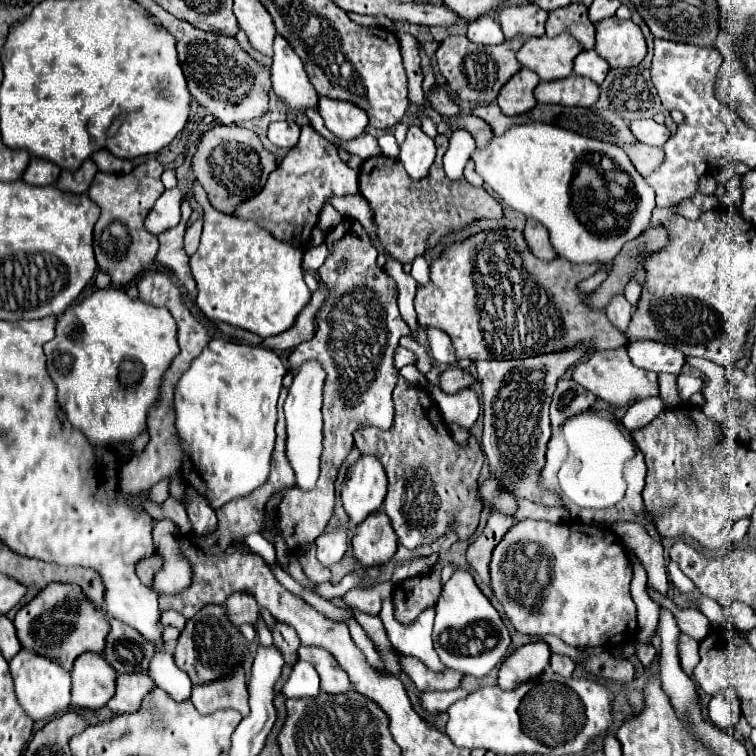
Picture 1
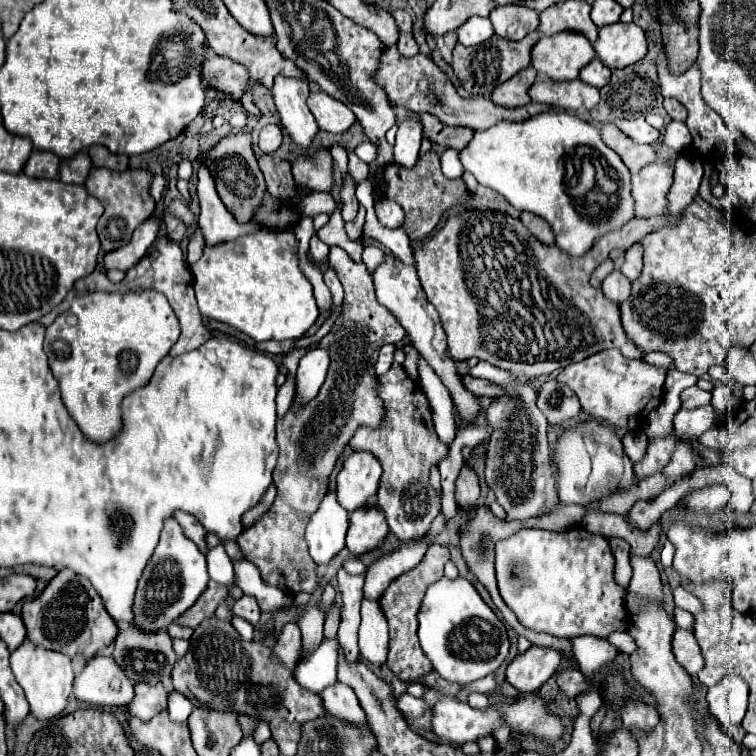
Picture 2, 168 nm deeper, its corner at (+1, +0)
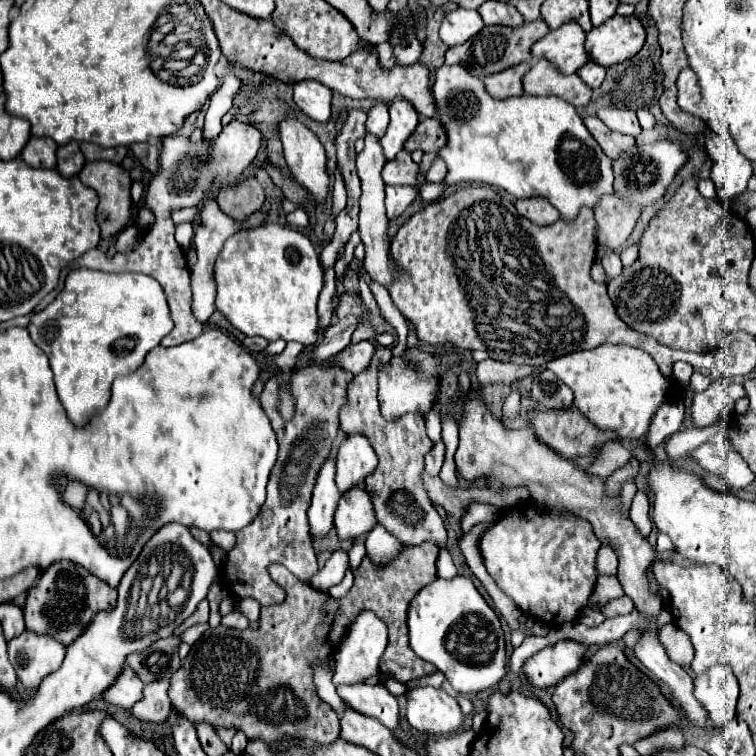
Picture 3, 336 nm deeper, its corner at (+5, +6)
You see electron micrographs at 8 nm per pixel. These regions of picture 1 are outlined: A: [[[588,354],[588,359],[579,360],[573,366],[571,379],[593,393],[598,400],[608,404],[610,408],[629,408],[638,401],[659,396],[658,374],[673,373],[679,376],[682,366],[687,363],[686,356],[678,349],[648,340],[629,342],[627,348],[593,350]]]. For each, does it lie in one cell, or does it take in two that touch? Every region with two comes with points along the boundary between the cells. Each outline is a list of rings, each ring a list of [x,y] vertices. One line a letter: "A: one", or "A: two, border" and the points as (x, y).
A: two, border (627, 348), (626, 352), (629, 359), (635, 366), (652, 370), (657, 374)

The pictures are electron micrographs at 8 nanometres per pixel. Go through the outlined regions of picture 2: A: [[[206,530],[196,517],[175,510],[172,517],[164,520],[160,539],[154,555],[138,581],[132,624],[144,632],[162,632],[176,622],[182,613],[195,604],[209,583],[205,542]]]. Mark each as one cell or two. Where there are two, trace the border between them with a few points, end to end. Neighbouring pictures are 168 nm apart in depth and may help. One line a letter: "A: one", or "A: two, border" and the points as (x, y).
A: two, border (171, 517), (186, 535), (204, 554)

